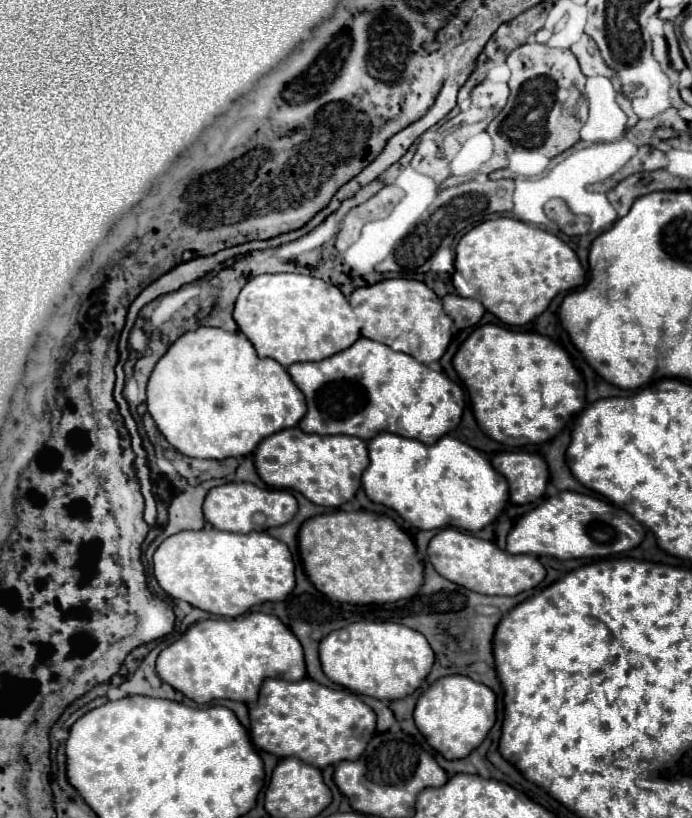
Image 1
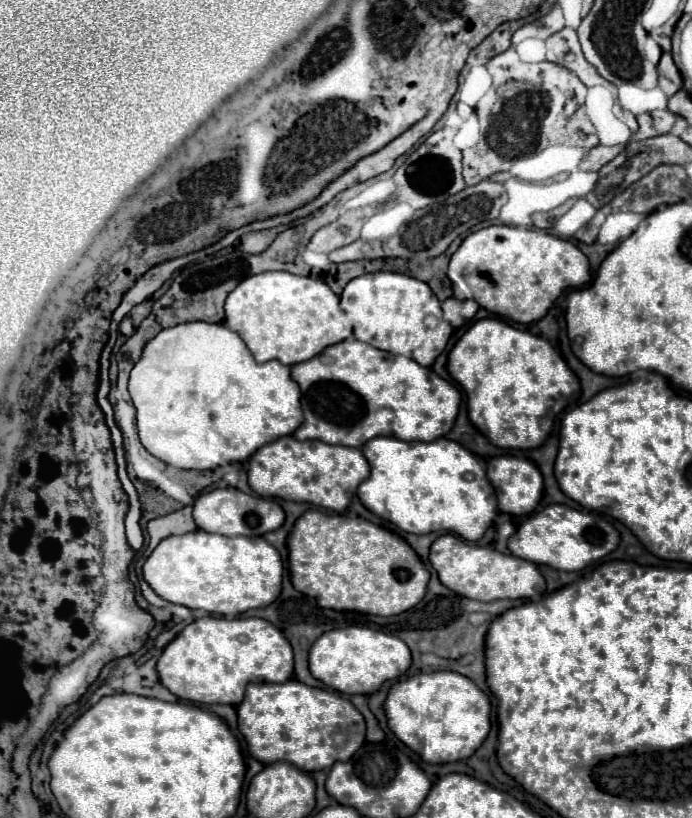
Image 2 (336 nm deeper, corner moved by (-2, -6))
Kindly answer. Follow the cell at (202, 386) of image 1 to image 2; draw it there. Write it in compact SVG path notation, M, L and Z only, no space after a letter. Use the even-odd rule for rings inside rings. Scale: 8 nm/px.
M191 321L191 323L181 323L169 329L159 331L145 347L141 353L141 359L133 365L131 375L129 375L129 395L131 401L137 409L137 431L139 431L139 439L143 443L143 447L155 455L157 459L161 459L163 463L177 467L177 469L197 469L197 471L205 471L205 469L215 469L219 465L225 463L233 463L233 461L247 461L259 447L285 437L285 435L293 435L293 431L303 423L303 411L301 411L301 391L299 385L291 379L291 371L289 367L285 367L279 361L267 361L267 363L257 363L251 355L251 351L247 349L247 345L243 343L243 339L227 329L223 323L205 323L205 321Z

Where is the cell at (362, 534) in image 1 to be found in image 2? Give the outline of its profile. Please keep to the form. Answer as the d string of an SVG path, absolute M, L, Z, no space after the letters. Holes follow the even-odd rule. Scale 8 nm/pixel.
M309 509L295 521L287 547L289 547L289 573L293 587L313 597L319 603L319 607L391 617L415 607L415 603L419 603L427 591L429 571L425 569L417 553L411 549L411 545L403 541L399 535L361 517L347 517L337 513L333 515Z

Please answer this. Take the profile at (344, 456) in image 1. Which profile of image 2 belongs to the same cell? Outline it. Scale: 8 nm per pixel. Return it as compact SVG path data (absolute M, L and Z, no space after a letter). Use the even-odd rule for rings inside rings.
M283 437L267 443L249 459L249 487L261 497L311 503L335 513L343 513L359 483L367 479L369 463L355 447L329 445L323 441L297 441Z

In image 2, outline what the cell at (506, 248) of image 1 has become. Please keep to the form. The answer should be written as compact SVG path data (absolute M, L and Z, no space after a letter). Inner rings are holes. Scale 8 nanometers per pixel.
M489 225L465 237L451 256L447 276L455 298L473 299L487 311L515 323L543 319L565 289L591 281L589 259L571 241L539 229L507 225Z

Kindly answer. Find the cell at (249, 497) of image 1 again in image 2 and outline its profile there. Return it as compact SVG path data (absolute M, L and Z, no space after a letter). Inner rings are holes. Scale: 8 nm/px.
M225 487L225 489L213 489L207 493L201 493L195 499L193 507L193 519L199 529L207 533L219 533L219 535L265 535L269 531L275 531L283 525L285 513L279 507L279 503L271 499L263 499L257 495L247 495L235 487Z

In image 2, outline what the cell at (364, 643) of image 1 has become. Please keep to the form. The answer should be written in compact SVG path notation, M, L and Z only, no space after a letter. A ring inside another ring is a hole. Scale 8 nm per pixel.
M359 625L327 631L309 649L311 675L331 689L347 695L371 695L383 685L383 681L391 681L403 675L409 665L411 651L399 637Z

